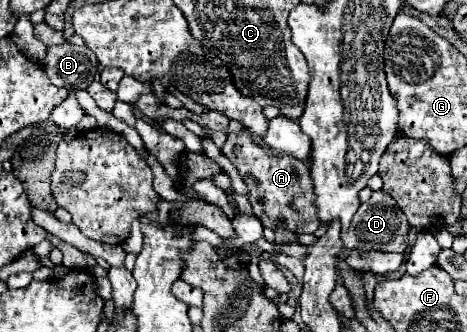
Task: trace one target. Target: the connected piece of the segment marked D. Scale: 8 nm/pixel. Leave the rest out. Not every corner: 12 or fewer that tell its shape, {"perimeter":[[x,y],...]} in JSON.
{"perimeter":[[388,193],[358,207],[346,249],[404,253],[408,219]]}

